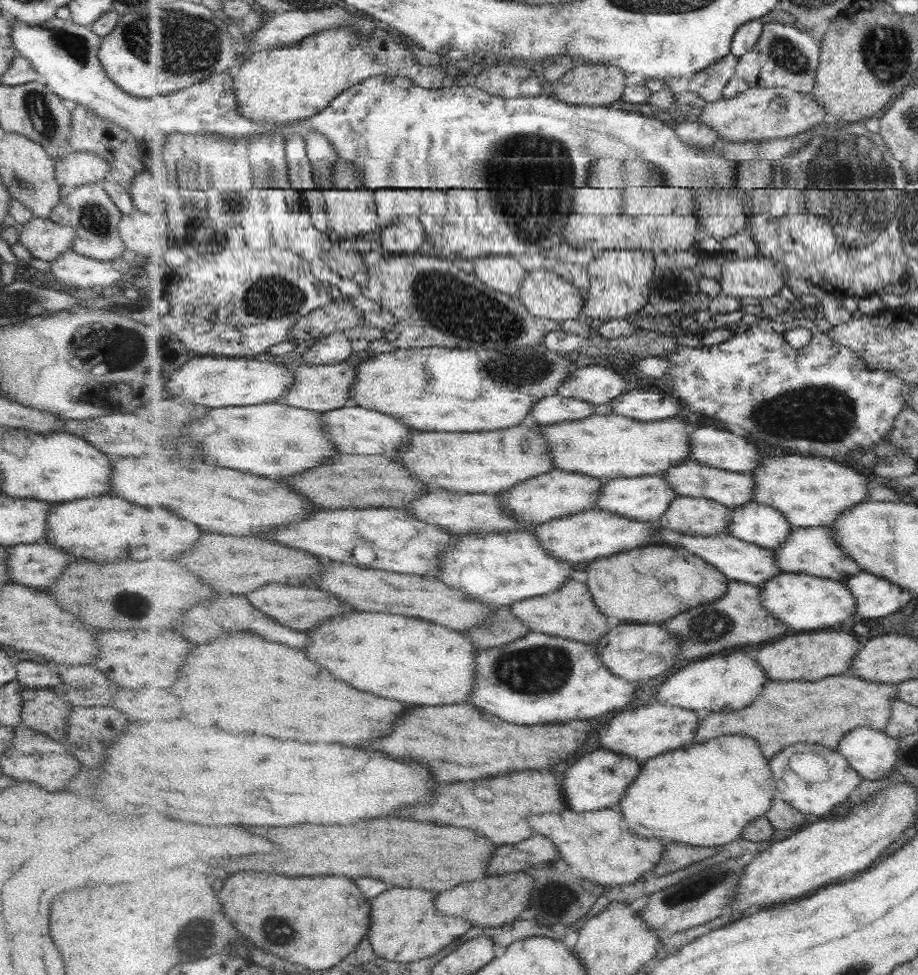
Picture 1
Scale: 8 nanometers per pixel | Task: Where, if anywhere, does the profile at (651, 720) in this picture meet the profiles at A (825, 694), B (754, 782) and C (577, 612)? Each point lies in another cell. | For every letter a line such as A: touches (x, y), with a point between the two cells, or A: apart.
A: touches (696, 729)
B: touches (667, 751)
C: apart

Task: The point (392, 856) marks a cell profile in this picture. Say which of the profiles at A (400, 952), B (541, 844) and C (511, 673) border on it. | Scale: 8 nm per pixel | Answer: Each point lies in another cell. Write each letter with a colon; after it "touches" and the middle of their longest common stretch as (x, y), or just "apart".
A: touches (417, 888)
B: touches (489, 860)
C: apart

